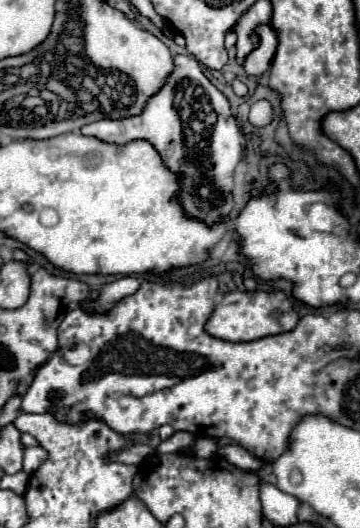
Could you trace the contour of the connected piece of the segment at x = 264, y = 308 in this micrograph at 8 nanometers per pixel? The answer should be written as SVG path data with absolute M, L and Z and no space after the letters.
M232 290L232 292L226 292L224 298L214 306L204 328L210 336L220 338L220 340L250 342L250 340L258 340L264 336L290 332L296 326L298 318L300 316L296 314L292 300L284 292L278 292L278 290L272 290L272 292Z

